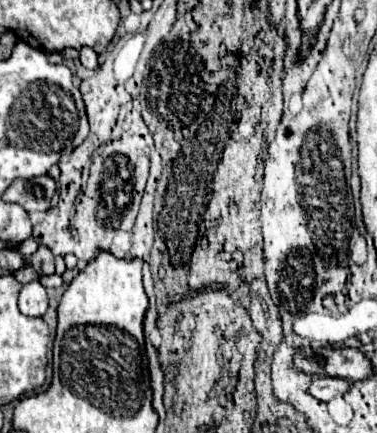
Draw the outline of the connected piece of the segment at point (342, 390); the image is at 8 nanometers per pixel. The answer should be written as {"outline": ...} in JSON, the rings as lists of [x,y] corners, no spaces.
{"outline":[[[317,377],[313,383],[311,383],[311,395],[317,397],[319,401],[331,401],[333,397],[341,397],[345,395],[347,391],[351,389],[351,381],[347,379],[341,379],[341,377]]]}

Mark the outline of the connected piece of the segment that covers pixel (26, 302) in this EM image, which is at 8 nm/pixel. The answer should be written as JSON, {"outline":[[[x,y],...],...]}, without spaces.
{"outline":[[[37,279],[23,285],[23,289],[19,293],[19,309],[23,315],[29,315],[29,317],[43,317],[45,315],[47,291]]]}

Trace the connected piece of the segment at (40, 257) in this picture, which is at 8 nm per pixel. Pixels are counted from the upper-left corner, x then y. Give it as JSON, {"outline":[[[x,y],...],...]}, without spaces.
{"outline":[[[39,245],[39,249],[33,253],[33,259],[31,259],[35,271],[37,273],[47,273],[47,275],[55,273],[53,261],[55,261],[55,257],[53,257],[53,253],[45,245]]]}

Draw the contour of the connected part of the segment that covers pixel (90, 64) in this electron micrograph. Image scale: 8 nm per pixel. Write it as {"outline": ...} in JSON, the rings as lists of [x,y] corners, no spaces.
{"outline":[[[81,47],[79,49],[79,59],[81,59],[83,67],[87,67],[87,69],[95,69],[97,67],[97,53],[91,47]]]}

